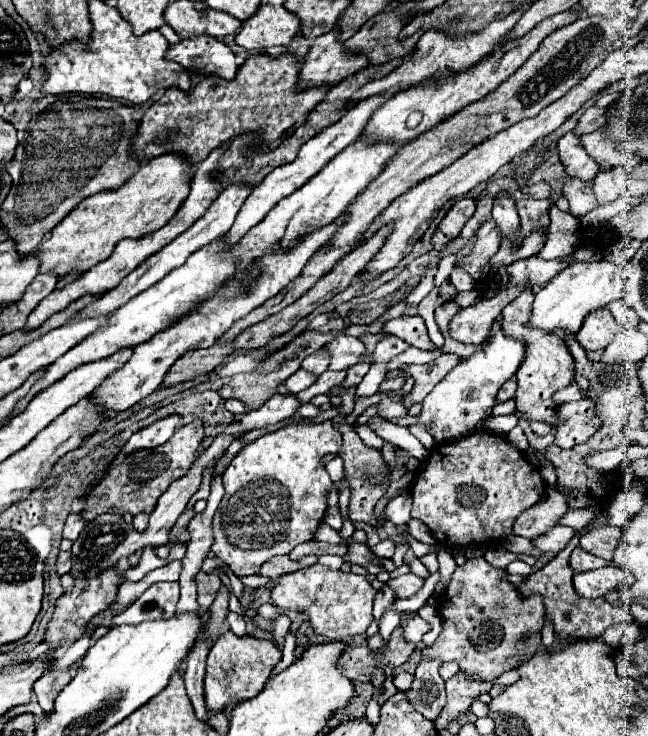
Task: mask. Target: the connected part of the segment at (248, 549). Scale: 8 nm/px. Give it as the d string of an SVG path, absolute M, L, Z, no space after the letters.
M307 420L291 422L275 432L263 434L257 440L245 444L233 462L223 472L225 496L213 518L213 536L215 542L211 550L217 558L221 558L237 576L257 574L261 564L271 556L289 554L297 544L313 538L315 530L323 522L327 510L327 498L331 490L331 478L321 464L323 454L339 454L343 444L343 436L333 420L311 424Z

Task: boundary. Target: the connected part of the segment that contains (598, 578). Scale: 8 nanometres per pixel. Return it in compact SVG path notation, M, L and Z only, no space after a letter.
M605 566L591 572L579 572L573 576L573 588L583 598L599 598L605 596L609 590L621 586L623 582L631 582L631 574L623 572L617 566Z

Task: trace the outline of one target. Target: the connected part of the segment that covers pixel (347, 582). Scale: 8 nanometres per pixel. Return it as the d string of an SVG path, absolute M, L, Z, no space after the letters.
M319 564L285 574L271 590L271 602L283 610L303 612L313 630L333 642L345 642L355 634L367 632L373 622L373 598L377 590L357 574L329 570Z

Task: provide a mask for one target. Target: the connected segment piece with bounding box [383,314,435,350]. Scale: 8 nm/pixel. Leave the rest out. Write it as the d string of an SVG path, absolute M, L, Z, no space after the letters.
M399 316L393 320L383 322L383 332L399 336L401 340L405 340L409 346L421 348L421 350L431 350L435 348L433 342L427 336L427 328L425 328L425 320L421 316Z

